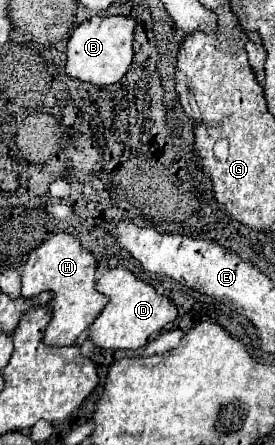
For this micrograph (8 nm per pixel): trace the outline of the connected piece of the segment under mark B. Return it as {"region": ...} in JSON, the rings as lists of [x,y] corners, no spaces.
{"region":[[[92,16],[74,28],[68,40],[66,72],[72,78],[92,82],[98,86],[118,82],[132,64],[134,58],[134,30],[136,20],[132,16]]]}

